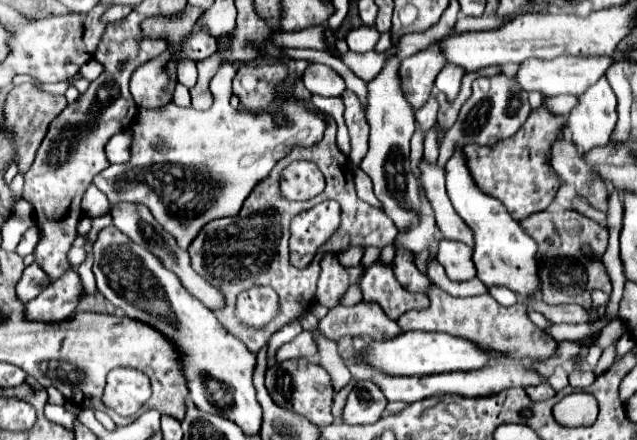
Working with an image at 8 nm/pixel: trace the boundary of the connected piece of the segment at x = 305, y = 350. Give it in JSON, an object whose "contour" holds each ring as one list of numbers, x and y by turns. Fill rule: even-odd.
{"contour":[[302,331,293,340,283,344,276,353,276,361,305,358,310,363,319,365,319,356,316,349,314,335,311,332]]}

